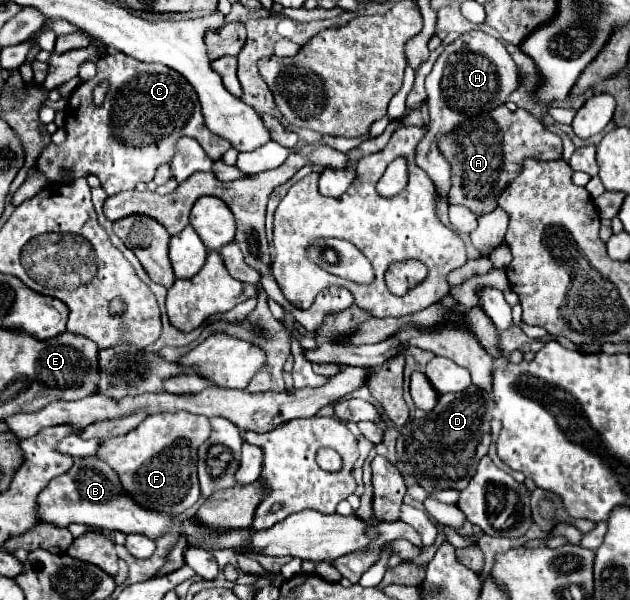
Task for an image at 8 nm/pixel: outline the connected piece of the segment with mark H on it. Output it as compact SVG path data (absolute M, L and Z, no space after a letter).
M473 30L469 34L463 34L453 44L445 46L443 54L435 62L431 74L427 76L425 88L427 88L427 108L429 108L429 124L427 132L417 144L415 150L415 162L435 184L435 190L439 196L447 198L451 188L451 168L447 166L445 158L441 158L435 142L439 136L447 134L463 118L471 118L475 114L483 114L487 110L493 110L495 106L505 104L507 96L517 90L521 84L521 70L513 62L511 54L505 50L505 46L493 38L487 36L481 30Z

